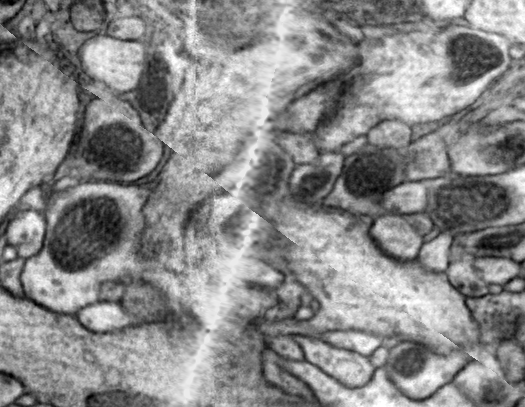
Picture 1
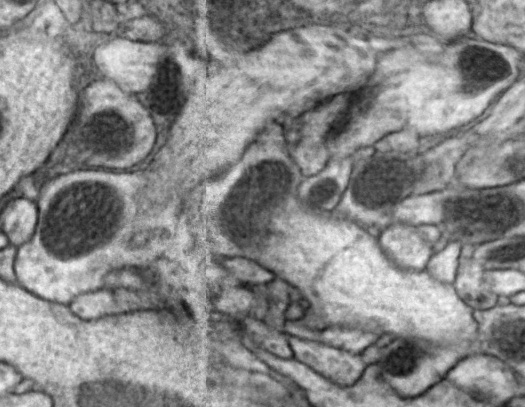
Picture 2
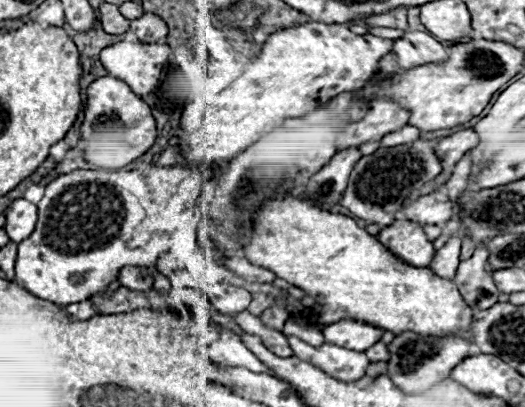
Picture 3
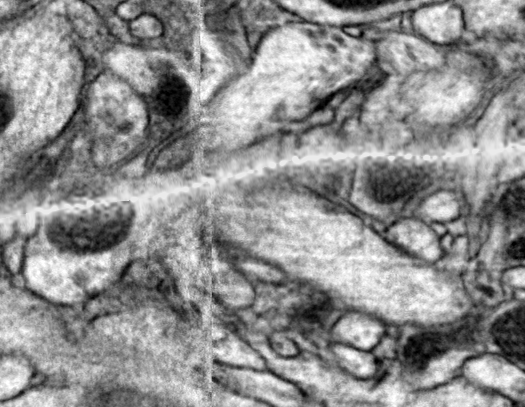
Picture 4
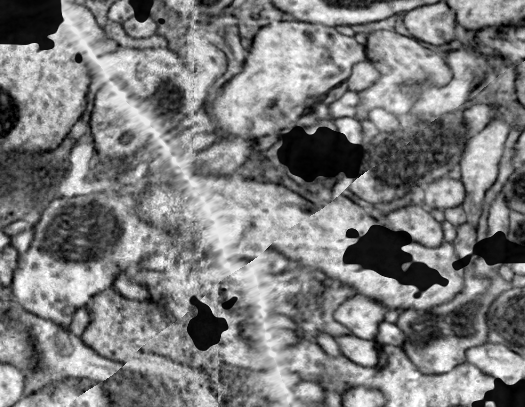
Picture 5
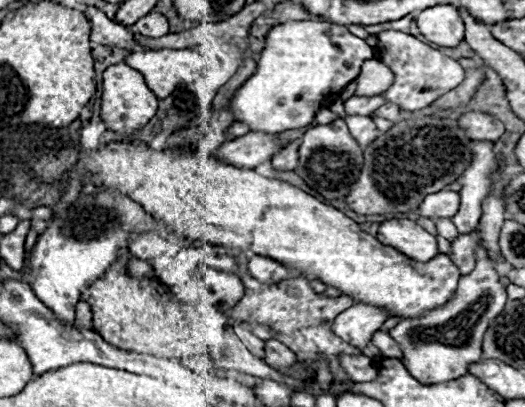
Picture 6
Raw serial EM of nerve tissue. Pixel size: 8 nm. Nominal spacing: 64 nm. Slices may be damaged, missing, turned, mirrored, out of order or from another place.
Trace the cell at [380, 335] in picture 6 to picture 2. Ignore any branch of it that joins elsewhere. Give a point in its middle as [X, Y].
[371, 356]

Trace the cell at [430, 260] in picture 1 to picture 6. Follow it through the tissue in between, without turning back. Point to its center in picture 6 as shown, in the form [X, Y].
[463, 248]

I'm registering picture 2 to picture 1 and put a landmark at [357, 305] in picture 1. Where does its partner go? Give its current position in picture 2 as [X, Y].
[346, 304]

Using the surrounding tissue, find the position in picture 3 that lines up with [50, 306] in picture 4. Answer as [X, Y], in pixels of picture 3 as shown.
[44, 307]

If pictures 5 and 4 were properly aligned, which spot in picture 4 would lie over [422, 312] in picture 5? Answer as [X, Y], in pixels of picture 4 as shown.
[422, 324]

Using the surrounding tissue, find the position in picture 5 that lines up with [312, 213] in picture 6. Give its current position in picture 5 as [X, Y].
[300, 213]

